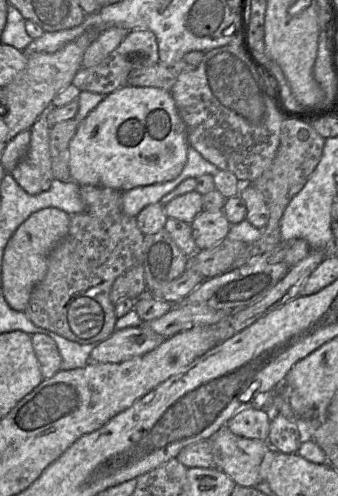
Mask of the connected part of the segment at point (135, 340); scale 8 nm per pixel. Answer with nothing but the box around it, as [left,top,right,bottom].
[90,324,165,363]

